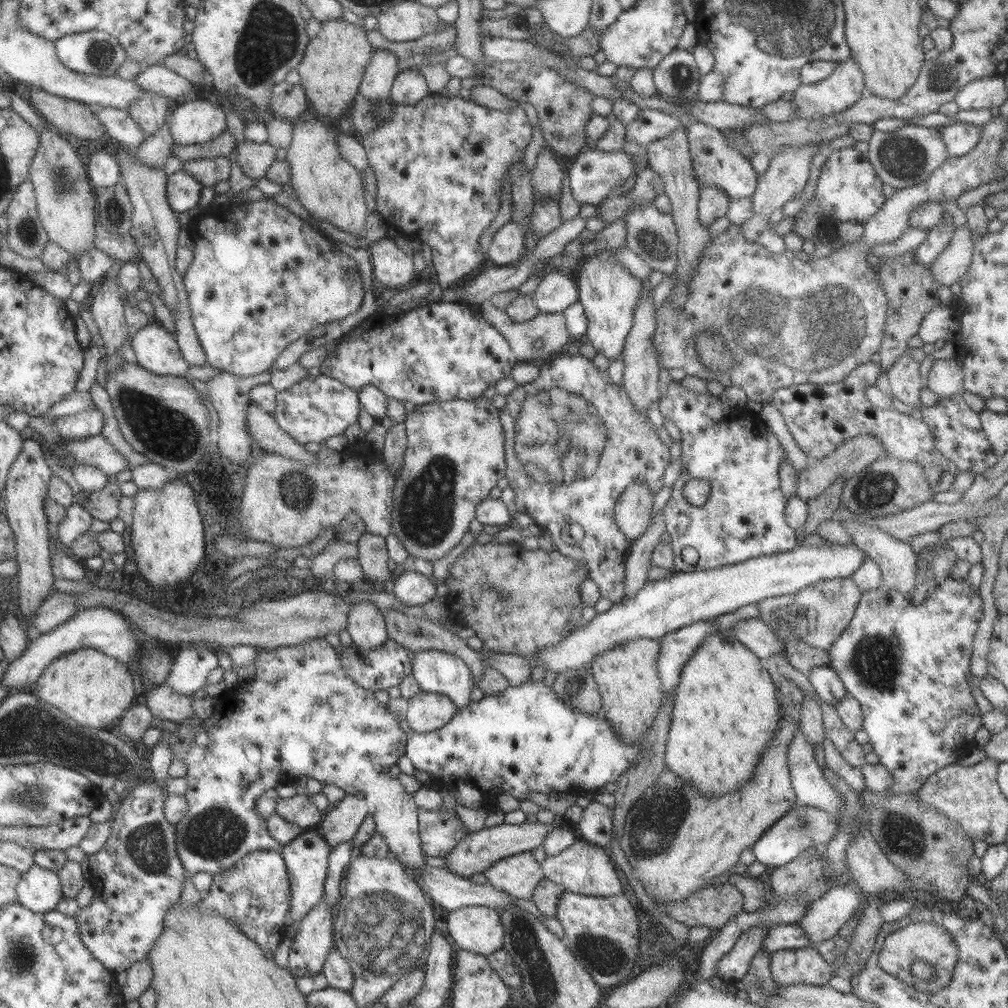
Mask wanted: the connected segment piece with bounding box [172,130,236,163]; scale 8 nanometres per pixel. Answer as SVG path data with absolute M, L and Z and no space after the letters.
M226 130L220 137L202 145L188 146L174 143L172 157L178 157L178 160L182 161L182 163L186 163L189 159L229 157L235 147L235 138Z

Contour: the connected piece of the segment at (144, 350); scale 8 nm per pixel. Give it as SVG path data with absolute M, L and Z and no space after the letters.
M150 323L131 339L137 364L160 376L186 377L190 364L182 356L175 334L160 323Z

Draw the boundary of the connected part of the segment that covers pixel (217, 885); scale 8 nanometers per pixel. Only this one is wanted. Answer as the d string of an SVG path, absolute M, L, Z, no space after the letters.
M257 850L243 856L234 866L213 876L210 890L200 900L199 908L203 914L217 912L226 919L233 919L240 925L241 931L263 950L265 954L274 954L283 938L287 936L287 918L292 904L292 889L287 866L281 853L275 850Z

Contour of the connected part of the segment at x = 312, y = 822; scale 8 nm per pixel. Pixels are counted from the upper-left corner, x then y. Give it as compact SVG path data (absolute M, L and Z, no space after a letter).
M296 793L292 797L279 798L276 803L275 812L284 820L288 820L302 828L318 828L325 812L320 811L310 795Z

